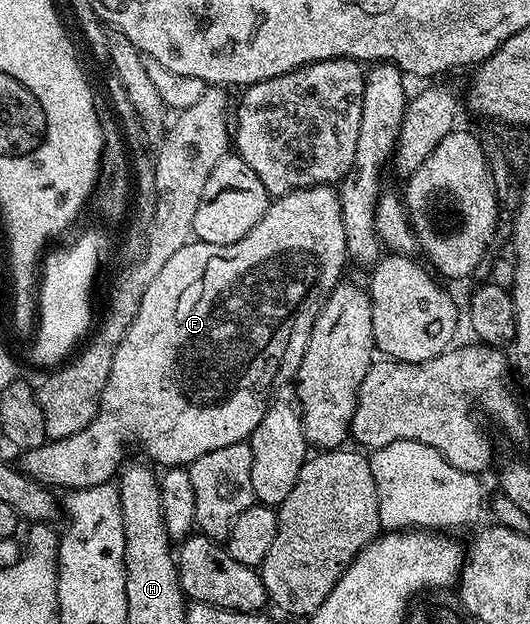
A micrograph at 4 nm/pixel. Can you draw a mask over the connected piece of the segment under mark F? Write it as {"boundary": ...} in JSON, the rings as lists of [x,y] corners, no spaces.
{"boundary":[[[330,185],[305,187],[299,191],[289,191],[287,195],[277,196],[266,208],[264,217],[260,217],[255,227],[244,238],[232,245],[212,245],[191,241],[182,249],[177,249],[176,253],[173,253],[172,257],[165,262],[160,273],[153,278],[148,289],[144,291],[135,320],[132,321],[132,325],[128,326],[123,340],[116,347],[115,356],[112,357],[111,372],[108,373],[107,383],[103,385],[102,398],[94,420],[86,428],[80,429],[78,433],[67,439],[47,441],[41,443],[36,449],[21,452],[20,470],[22,474],[38,480],[43,485],[49,485],[51,488],[66,487],[65,489],[70,491],[82,490],[88,489],[89,486],[111,482],[119,474],[123,464],[127,462],[126,447],[138,446],[147,455],[145,456],[147,460],[155,459],[155,461],[150,461],[155,464],[162,463],[163,468],[168,468],[186,467],[195,463],[200,457],[204,457],[204,453],[212,453],[212,449],[224,449],[224,445],[247,442],[251,433],[256,429],[256,425],[260,425],[264,413],[277,396],[278,390],[287,386],[297,376],[300,361],[304,357],[304,349],[308,349],[308,341],[312,337],[312,325],[318,314],[322,312],[322,306],[326,304],[328,297],[343,278],[342,266],[345,263],[348,263],[348,256],[344,241],[344,221],[340,217],[337,190]]]}

